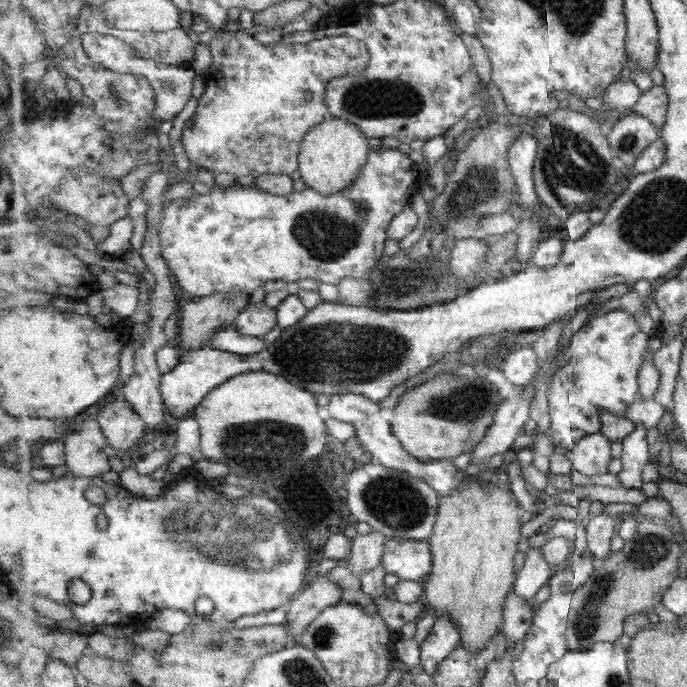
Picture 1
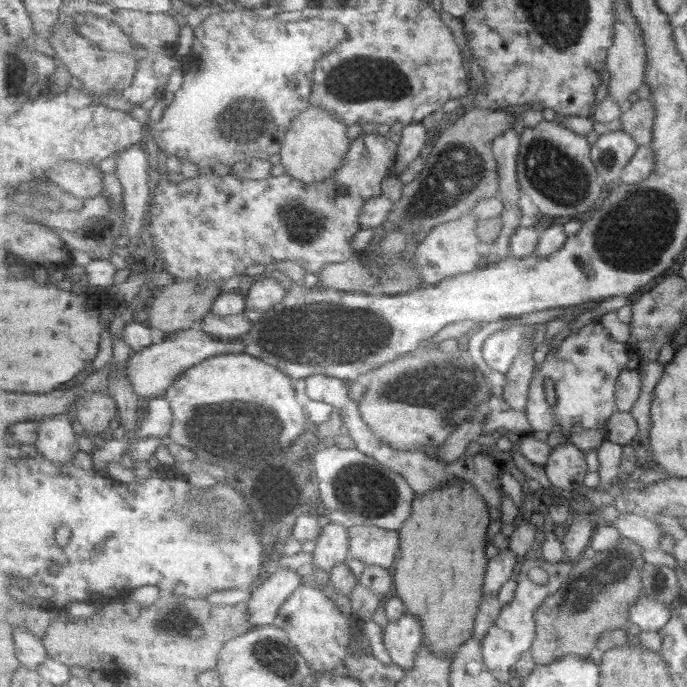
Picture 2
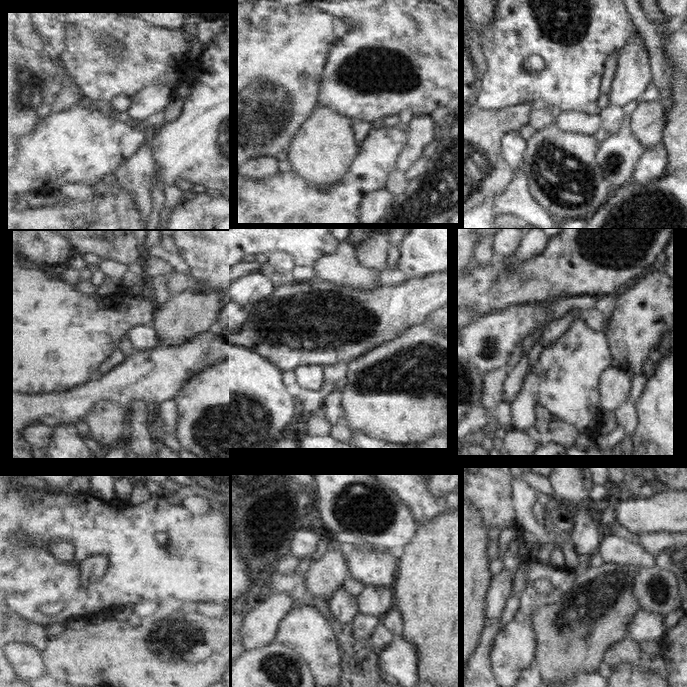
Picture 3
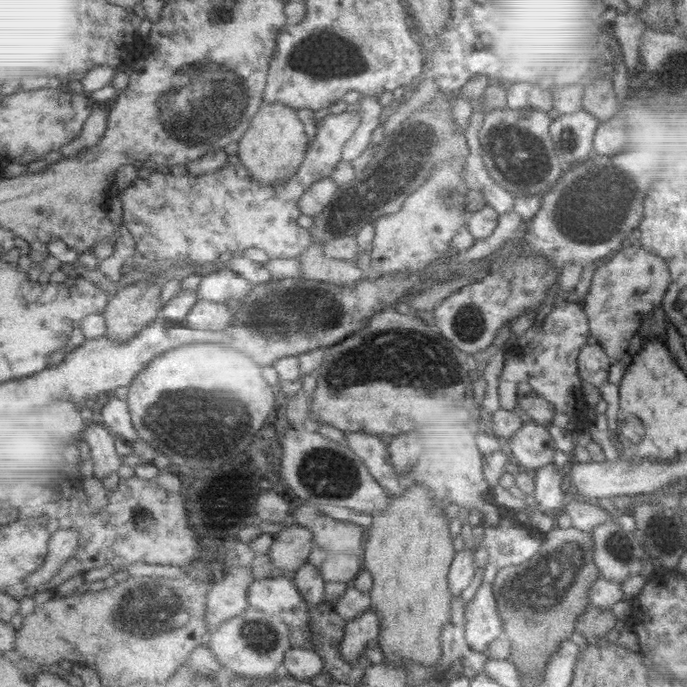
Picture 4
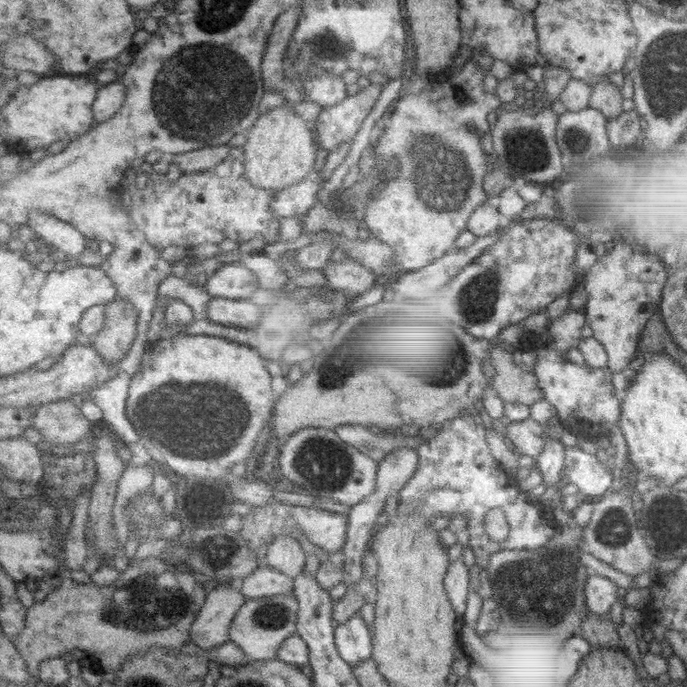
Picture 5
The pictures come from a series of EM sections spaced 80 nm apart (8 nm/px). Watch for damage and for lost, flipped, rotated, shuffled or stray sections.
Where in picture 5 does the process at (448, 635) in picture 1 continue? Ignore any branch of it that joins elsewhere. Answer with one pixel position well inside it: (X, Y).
(355, 642)

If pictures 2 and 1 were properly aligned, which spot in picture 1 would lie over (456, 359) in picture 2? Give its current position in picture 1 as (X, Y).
(479, 373)

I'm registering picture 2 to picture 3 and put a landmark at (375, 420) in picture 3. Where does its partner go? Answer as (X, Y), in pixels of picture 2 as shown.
(387, 431)

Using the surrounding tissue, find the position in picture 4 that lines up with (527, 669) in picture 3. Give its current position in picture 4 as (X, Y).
(496, 635)

